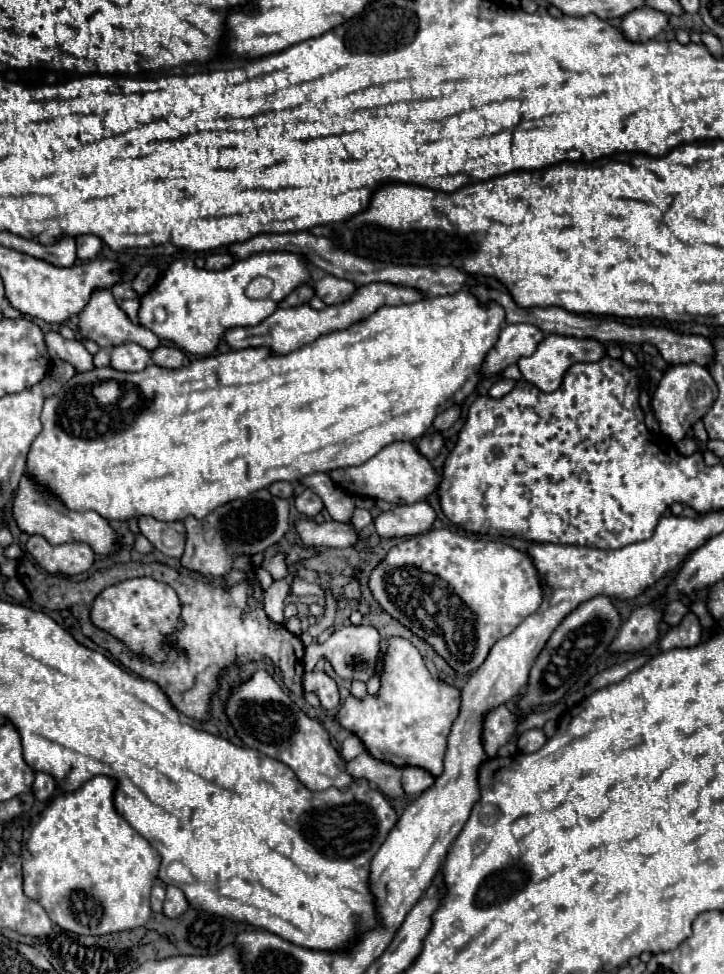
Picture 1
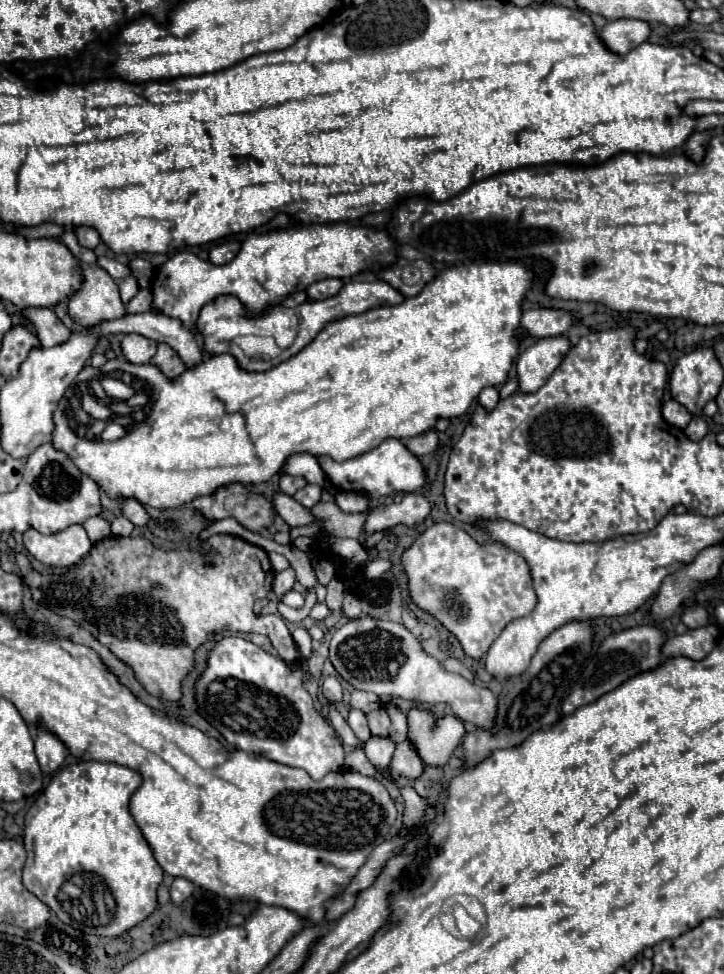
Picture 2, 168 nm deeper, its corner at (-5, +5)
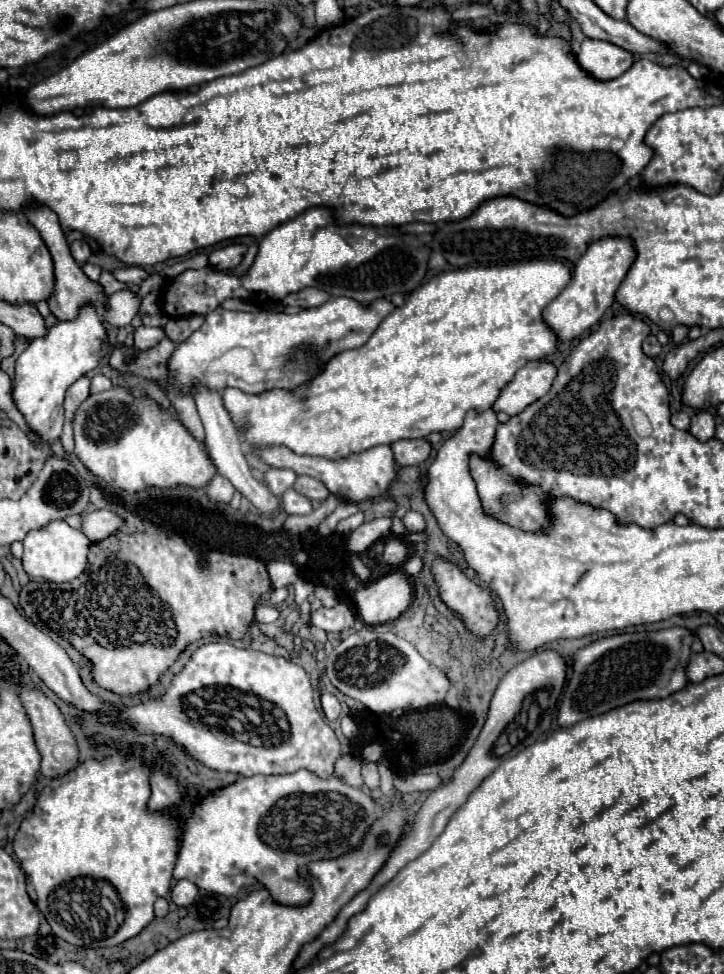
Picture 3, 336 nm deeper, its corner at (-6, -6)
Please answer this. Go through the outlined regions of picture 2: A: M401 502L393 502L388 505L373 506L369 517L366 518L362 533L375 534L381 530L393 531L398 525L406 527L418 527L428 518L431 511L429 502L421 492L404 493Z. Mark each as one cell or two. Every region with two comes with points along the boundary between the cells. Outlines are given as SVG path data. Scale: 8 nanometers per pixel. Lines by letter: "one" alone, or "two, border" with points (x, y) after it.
A: one

